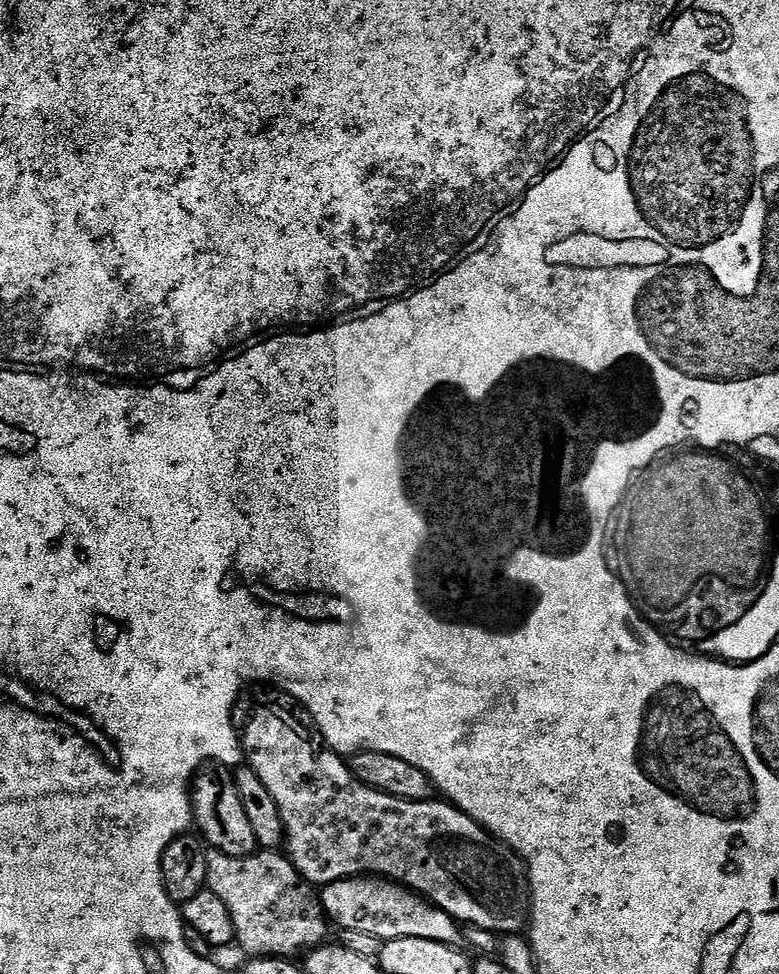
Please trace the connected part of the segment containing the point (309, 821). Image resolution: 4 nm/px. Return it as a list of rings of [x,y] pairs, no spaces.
[[[264,708],[261,712],[254,713],[249,718],[248,725],[242,728],[242,747],[247,767],[252,768],[254,774],[258,774],[258,779],[262,781],[262,786],[266,786],[266,790],[270,790],[270,794],[274,794],[274,802],[278,802],[278,814],[282,814],[282,822],[284,823],[286,855],[298,870],[298,874],[302,874],[304,880],[313,886],[323,886],[330,882],[345,880],[348,876],[375,874],[385,880],[403,884],[405,888],[411,888],[413,892],[420,893],[424,899],[432,901],[437,908],[450,914],[452,919],[457,922],[463,922],[474,928],[485,928],[497,934],[520,934],[525,931],[530,920],[528,867],[525,866],[524,860],[516,851],[507,848],[500,839],[486,831],[478,822],[474,822],[474,818],[467,816],[461,808],[456,808],[443,799],[403,800],[402,798],[394,798],[390,794],[382,794],[378,790],[358,782],[358,778],[354,778],[354,774],[348,768],[343,755],[337,754],[319,743],[316,744],[311,744],[304,737],[303,730],[290,717],[283,716],[282,713],[275,712],[272,708]]]

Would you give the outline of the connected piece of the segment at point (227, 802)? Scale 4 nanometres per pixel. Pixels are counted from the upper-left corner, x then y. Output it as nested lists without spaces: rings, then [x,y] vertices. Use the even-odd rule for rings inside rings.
[[[219,762],[205,764],[196,773],[190,791],[195,827],[200,827],[199,835],[211,851],[230,854],[230,858],[253,856],[258,851],[254,829],[242,806],[242,794],[238,794],[235,771],[229,765]]]

